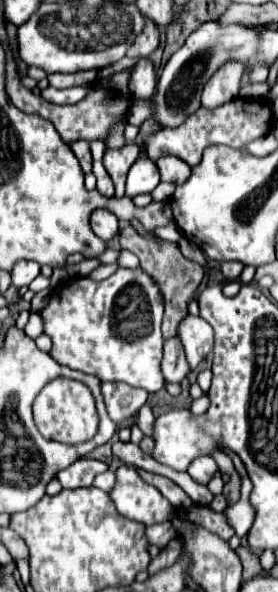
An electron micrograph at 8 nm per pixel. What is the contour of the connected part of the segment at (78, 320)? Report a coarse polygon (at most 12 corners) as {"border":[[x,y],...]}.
{"border":[[142,268],[72,280],[40,312],[50,356],[102,382],[164,386]]}

